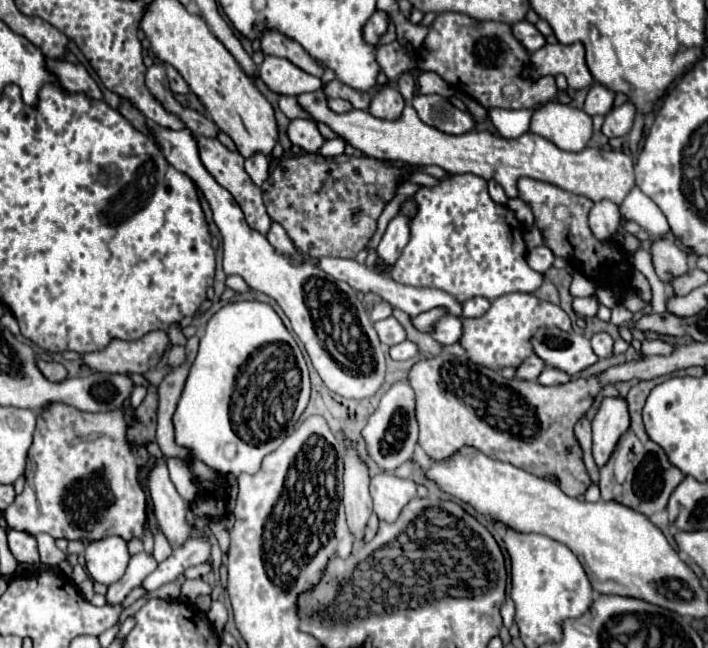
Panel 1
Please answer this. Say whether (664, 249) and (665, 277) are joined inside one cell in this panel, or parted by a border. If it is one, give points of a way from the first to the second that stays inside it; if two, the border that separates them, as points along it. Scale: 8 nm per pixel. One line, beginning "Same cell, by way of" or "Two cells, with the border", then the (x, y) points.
Same cell, by way of (663, 276)

